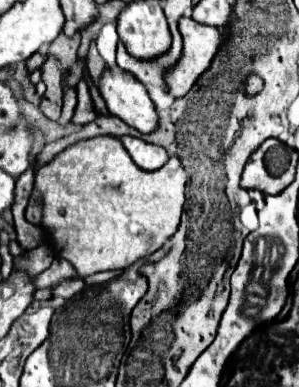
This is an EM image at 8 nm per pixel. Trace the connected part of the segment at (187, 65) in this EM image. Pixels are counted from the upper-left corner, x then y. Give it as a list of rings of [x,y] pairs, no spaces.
[[[182,18],[178,22],[178,30],[184,38],[182,60],[178,60],[178,64],[174,64],[174,68],[166,70],[164,74],[166,90],[174,98],[184,96],[194,86],[198,76],[210,66],[222,42],[218,28],[198,24],[192,18]]]

